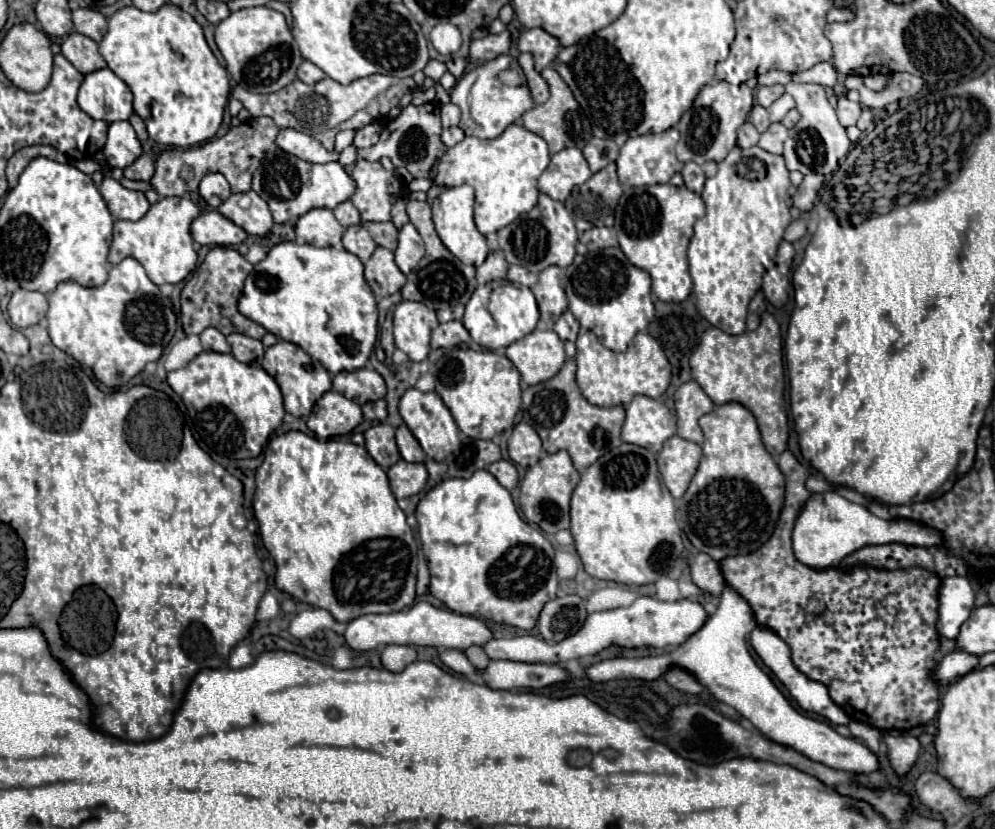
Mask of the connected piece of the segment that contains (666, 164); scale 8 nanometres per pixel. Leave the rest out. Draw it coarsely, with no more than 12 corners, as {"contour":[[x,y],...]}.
{"contour":[[677,129],[627,139],[621,185],[659,185],[681,171]]}

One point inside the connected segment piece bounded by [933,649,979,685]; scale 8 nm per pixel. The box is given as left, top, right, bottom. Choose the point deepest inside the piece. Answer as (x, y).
(958, 662)

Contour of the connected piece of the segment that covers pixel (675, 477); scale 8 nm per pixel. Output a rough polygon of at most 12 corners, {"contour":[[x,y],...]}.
{"contour":[[673,435],[657,455],[659,473],[675,499],[697,471],[701,447]]}

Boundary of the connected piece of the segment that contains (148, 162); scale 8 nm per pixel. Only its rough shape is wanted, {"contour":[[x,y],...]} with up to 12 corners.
{"contour":[[141,155],[125,171],[127,179],[151,181],[155,163]]}

